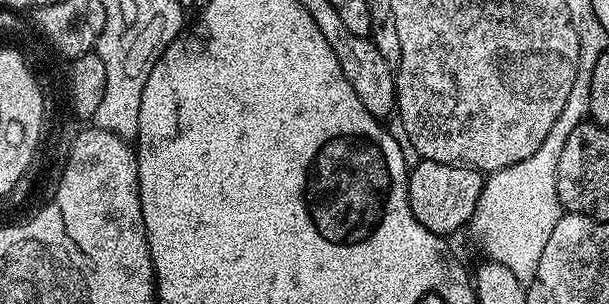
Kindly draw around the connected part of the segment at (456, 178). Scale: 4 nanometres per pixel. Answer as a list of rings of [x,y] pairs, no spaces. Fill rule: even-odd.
[[[420,159],[417,166],[410,168],[407,176],[409,209],[413,211],[413,217],[429,229],[429,233],[451,237],[454,231],[462,227],[464,230],[474,217],[484,178],[484,172],[472,167],[454,167],[448,163]]]

